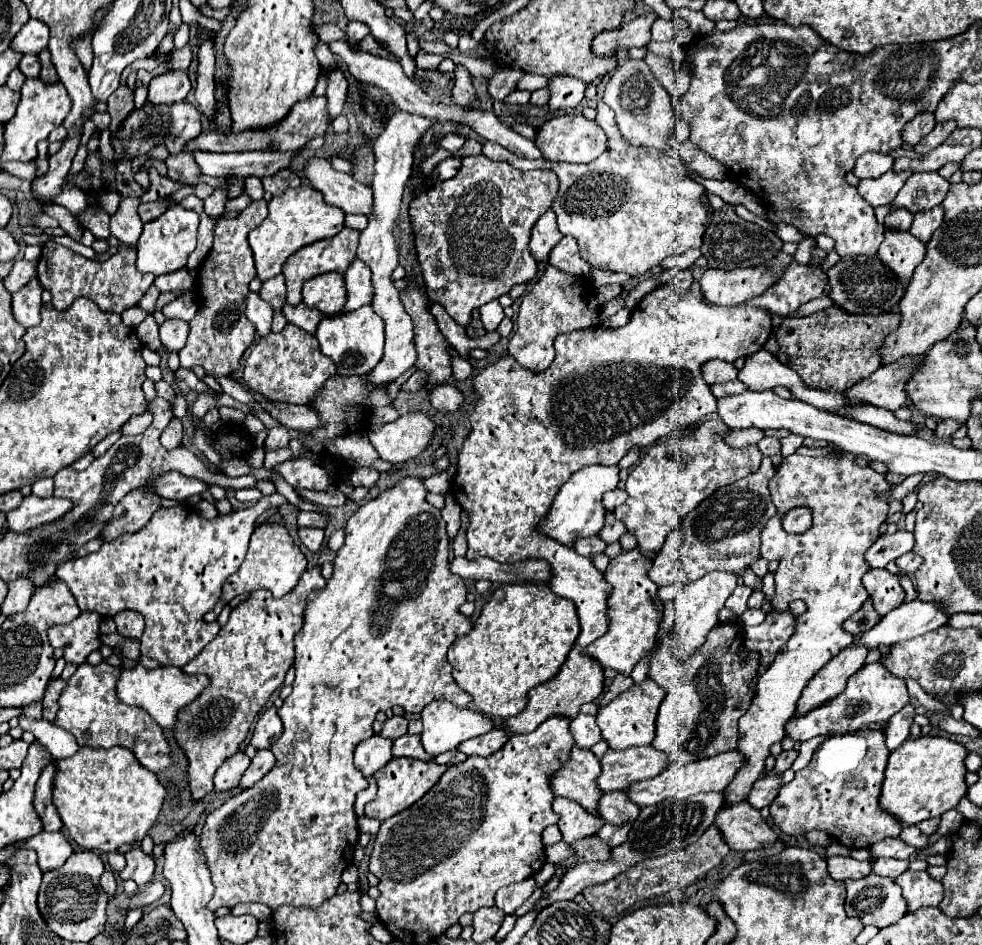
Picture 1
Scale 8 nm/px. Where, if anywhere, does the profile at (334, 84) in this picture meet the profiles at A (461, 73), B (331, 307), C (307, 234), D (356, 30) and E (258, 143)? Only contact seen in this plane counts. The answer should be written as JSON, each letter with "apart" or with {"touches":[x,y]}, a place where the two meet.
{"A":"apart","B":"apart","C":"apart","D":"apart","E":{"touches":[326,109]}}

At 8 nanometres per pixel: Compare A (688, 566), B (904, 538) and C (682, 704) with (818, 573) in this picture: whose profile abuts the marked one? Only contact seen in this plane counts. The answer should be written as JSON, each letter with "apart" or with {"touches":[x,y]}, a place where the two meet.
{"A":{"touches":[772,516]},"B":{"touches":[868,549]},"C":{"touches":[738,722]}}

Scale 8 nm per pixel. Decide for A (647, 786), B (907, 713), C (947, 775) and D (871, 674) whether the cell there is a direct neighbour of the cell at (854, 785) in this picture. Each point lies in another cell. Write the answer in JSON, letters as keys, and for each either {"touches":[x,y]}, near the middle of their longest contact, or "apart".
{"A":"apart","B":{"touches":[885,741]},"C":{"touches":[880,794]},"D":{"touches":[846,732]}}

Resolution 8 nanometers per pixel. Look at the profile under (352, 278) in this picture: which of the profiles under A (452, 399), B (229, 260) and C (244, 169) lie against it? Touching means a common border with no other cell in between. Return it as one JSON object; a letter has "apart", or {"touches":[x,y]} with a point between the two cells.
{"A":"apart","B":"apart","C":"apart"}

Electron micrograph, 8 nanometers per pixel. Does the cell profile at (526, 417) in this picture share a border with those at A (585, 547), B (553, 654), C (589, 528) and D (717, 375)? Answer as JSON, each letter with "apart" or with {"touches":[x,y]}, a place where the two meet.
{"A":{"touches":[579,553]},"B":{"touches":[566,656]},"C":{"touches":[554,498]},"D":{"touches":[707,361]}}

